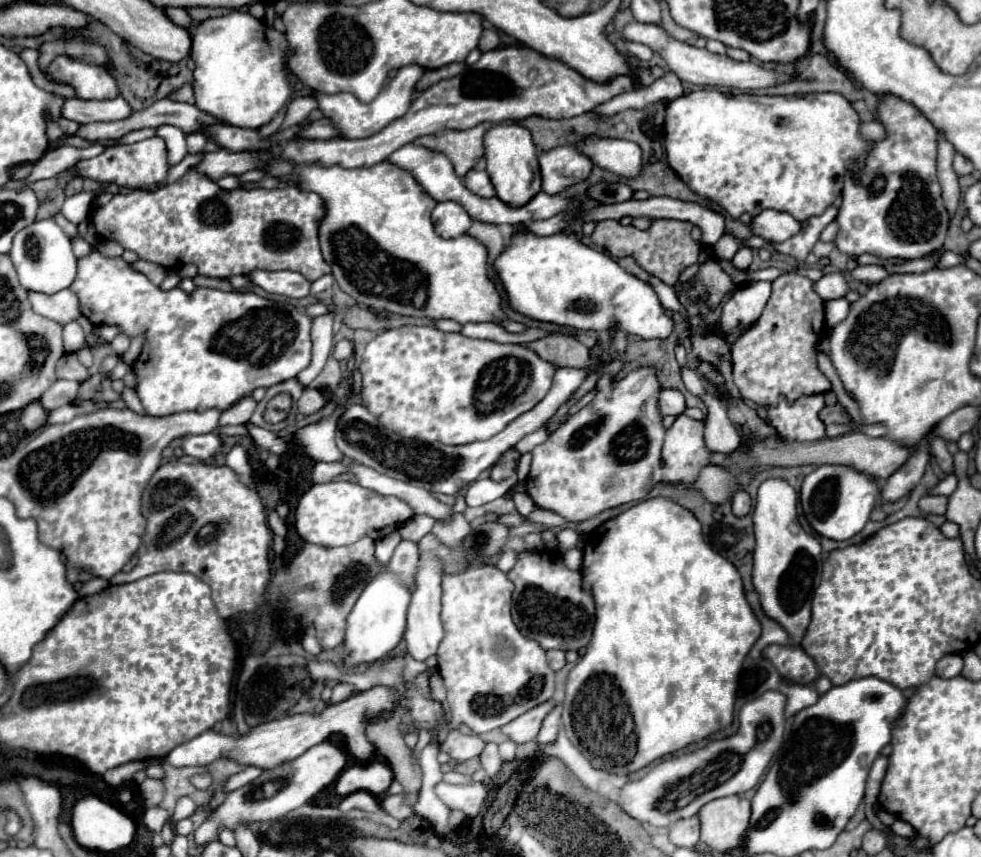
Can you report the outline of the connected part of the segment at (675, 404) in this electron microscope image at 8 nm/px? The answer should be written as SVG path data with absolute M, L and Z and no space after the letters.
M662 389L658 393L658 409L662 415L680 415L684 411L684 395L676 389Z

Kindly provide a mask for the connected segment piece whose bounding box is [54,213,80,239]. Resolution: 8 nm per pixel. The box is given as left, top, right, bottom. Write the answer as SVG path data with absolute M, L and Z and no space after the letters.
M60 213L56 215L56 219L54 219L60 227L62 227L62 231L72 239L72 237L80 237L80 233L78 233L78 225L74 225L74 223L70 223L68 219L64 219Z

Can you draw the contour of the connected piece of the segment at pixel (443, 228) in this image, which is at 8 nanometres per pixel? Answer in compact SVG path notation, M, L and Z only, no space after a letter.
M440 201L432 211L432 223L440 237L454 239L470 229L472 219L462 205L456 205L456 201Z

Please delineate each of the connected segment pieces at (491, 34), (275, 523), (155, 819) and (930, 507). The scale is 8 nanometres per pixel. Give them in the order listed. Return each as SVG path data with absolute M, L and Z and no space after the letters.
M484 31L482 37L480 37L480 43L478 43L478 49L480 51L490 51L490 49L496 49L500 45L500 39L498 39L498 33L496 31Z
M268 511L268 525L270 525L270 529L272 529L276 535L280 535L280 537L286 535L286 525L284 525L284 521L278 517L276 511Z
M148 807L142 815L142 821L150 831L160 831L166 819L168 819L168 813L162 807Z
M926 495L918 501L918 507L924 511L924 513L934 513L934 515L944 515L946 513L946 505L948 505L948 499L942 497L942 495Z

